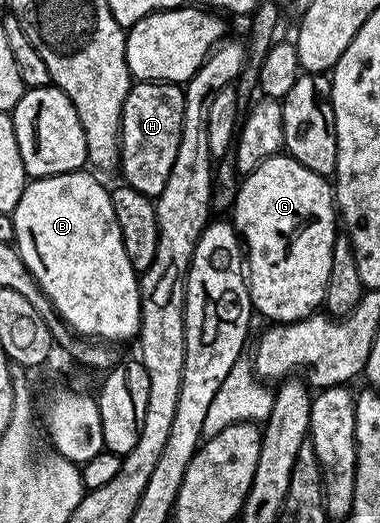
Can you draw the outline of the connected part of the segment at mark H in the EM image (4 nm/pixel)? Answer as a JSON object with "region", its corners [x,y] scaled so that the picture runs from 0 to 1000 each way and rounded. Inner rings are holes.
{"region":[[[361,157],[342,163],[339,182],[324,199],[318,224],[318,315],[326,354],[355,359],[355,367],[382,371],[411,382],[450,337],[450,314],[461,314],[461,291],[471,291],[471,268],[482,245],[482,207],[487,205],[484,170],[463,157]]]}

